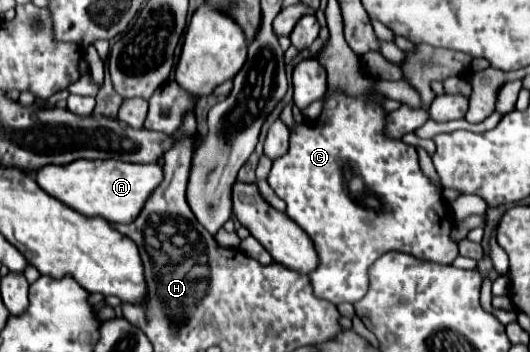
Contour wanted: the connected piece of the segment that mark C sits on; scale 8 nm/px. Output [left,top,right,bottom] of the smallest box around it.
[269,95,459,305]

